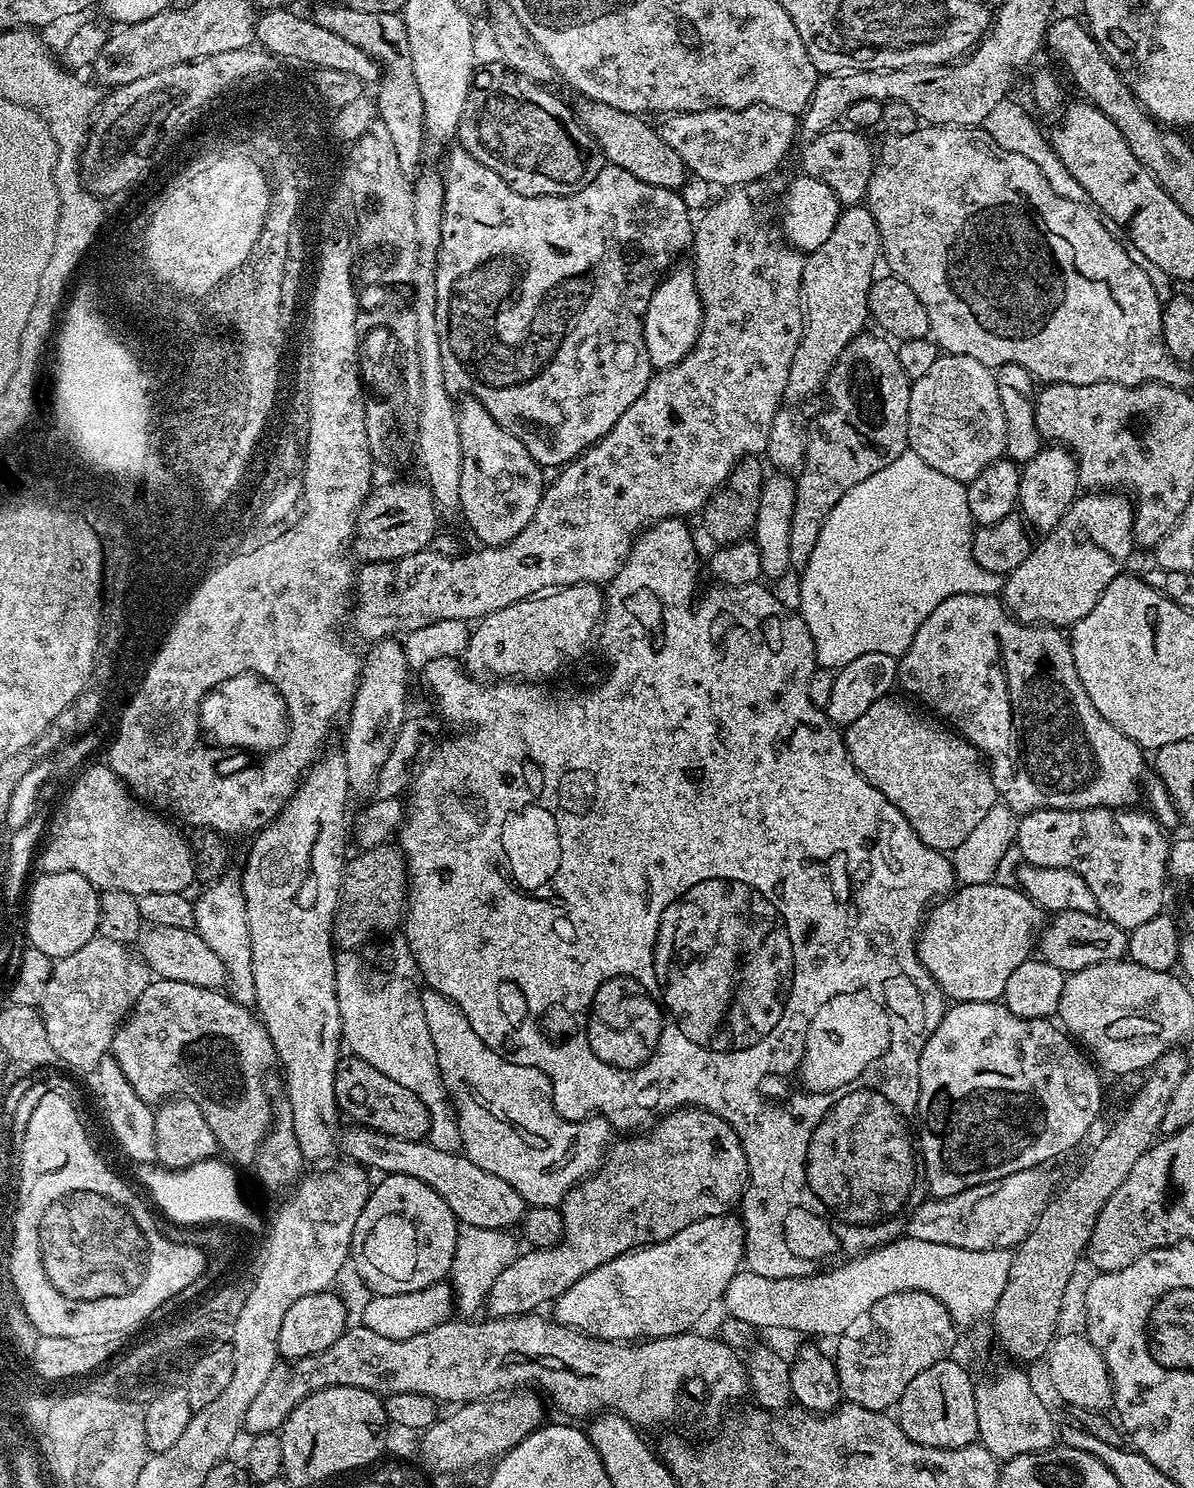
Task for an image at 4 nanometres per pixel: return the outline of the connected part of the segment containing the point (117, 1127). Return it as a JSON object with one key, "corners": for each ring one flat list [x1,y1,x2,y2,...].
{"corners":[[110,1054,105,1055,98,1066,86,1074,86,1080,117,1146,133,1160,133,1165,153,1163,156,1158,155,1111,137,1097,137,1092,130,1082,126,1082,125,1074,116,1060]]}

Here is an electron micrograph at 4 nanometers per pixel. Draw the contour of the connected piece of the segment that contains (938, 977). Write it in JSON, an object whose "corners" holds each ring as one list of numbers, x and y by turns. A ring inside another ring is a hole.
{"corners":[[995,882,966,884,931,905,916,937,916,957,949,1001,961,1004,996,1002,1003,997,1010,974,1014,974,1014,970,1018,970,1018,966,1025,964,1033,955,1034,937,1042,924,1040,916,1041,909,1019,887]]}

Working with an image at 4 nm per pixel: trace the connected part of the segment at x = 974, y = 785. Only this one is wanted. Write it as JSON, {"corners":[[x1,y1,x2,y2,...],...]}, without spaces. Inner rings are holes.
{"corners":[[892,699,874,702,874,706,866,710,866,714,854,718,854,722,843,729,848,760,858,770,858,774,862,774,862,778,866,778,870,786,874,786,874,790,878,790,891,804,898,806,898,810,902,810,906,822,910,822,914,834,918,834,927,848,951,854,973,833,991,808,998,804,992,770,979,750,959,732,952,731,941,721,917,710,911,703,903,704,900,700]]}

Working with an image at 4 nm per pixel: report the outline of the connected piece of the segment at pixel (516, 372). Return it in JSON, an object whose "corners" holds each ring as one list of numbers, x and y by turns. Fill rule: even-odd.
{"corners":[[459,146,453,148,453,152,448,156,448,165,445,166,444,172,442,171,442,179,445,183,444,217,442,218,440,252,436,255,436,321,440,323,438,338,440,339,440,349,442,350,442,370,446,380,446,390,451,394,468,392,464,394,467,394,471,399,477,400,507,432,514,434,514,438,518,438,518,442,522,442,522,446,526,446,526,450,534,457,537,464,545,469,552,468,551,470,556,470,563,465,571,464,587,448,599,442,612,429,614,422,618,422,618,418,622,418,622,414,626,414,626,410,630,410,630,406,634,406,634,402,638,402,642,390,646,390,649,380,654,375,654,369,650,358,646,354,646,346,644,345,644,315,650,306,650,298,654,294,656,285,660,283,665,273,673,267,674,261,672,259,679,252,687,253,689,251,694,231,694,220,693,217,688,217,688,204,680,197,681,193,679,191,671,188,650,186,646,182,634,178,634,174,622,170,616,164,605,163,604,167,600,169,598,178,594,178,594,182,590,182,590,186,586,186,569,196,523,196,515,192,501,176,494,174,494,170,490,170,490,166,482,166,482,162,478,162,473,158,465,148]]}

